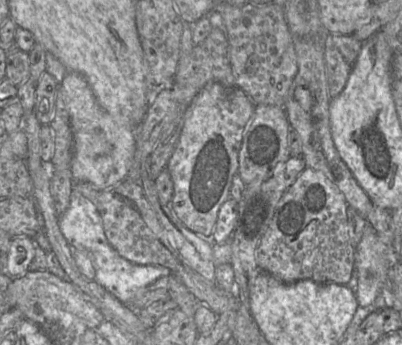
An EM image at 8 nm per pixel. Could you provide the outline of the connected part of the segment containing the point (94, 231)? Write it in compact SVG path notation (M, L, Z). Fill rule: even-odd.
M74 190L67 209L58 217L58 225L60 232L71 247L85 249L90 254L96 271L94 281L128 306L132 306L136 294L142 294L156 280L171 274L171 270L167 267L139 265L120 256L105 236L102 218L96 206Z

